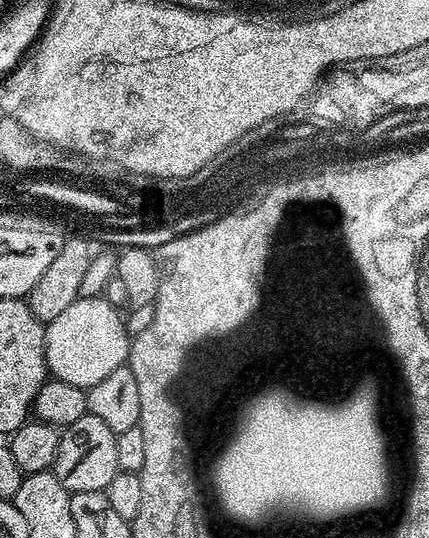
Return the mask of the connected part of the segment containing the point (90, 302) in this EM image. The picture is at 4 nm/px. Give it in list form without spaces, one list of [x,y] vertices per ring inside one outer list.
[[[104,297],[76,299],[74,305],[68,306],[45,326],[44,344],[51,378],[87,389],[110,377],[114,369],[127,364],[130,331],[128,335],[119,313],[106,300]]]

